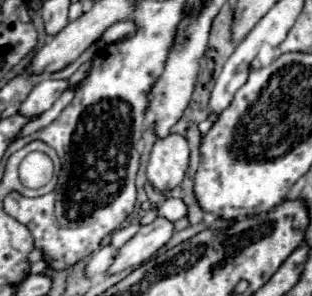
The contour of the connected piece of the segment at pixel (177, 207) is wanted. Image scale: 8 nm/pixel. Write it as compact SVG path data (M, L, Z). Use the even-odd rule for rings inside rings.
M171 197L171 199L167 199L165 203L159 205L159 215L167 217L171 221L177 221L177 219L187 215L187 205L183 203L183 199L173 199Z

